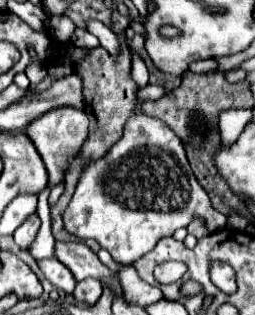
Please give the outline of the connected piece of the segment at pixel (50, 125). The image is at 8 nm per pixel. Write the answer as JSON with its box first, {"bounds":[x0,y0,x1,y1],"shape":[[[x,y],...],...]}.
{"bounds":[25,107,89,185],"shape":[[[55,107],[51,111],[43,113],[41,117],[33,119],[25,127],[25,135],[37,145],[37,151],[41,153],[41,157],[45,161],[51,185],[57,185],[65,177],[65,171],[67,171],[73,155],[79,153],[83,141],[87,139],[87,127],[89,127],[89,119],[87,119],[85,111],[77,109],[77,107]]]}

